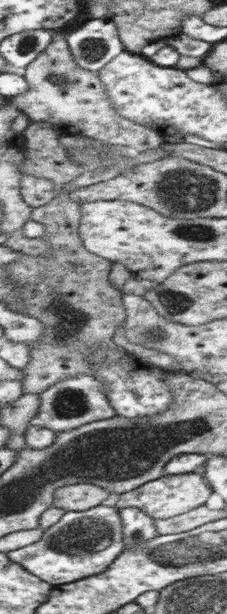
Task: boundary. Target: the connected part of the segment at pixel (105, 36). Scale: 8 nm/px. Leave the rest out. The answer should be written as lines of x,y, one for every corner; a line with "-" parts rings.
92,19
78,27
74,25
66,34
74,62
91,72
99,72
124,51
120,31
112,21

